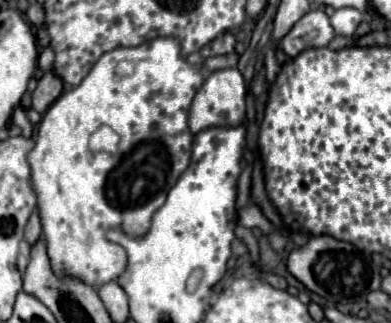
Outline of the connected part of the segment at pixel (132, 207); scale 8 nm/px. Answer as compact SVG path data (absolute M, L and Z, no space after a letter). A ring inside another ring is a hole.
M155 38L135 48L115 48L105 52L83 82L55 100L45 112L35 148L27 160L31 166L31 186L37 196L37 210L43 226L43 238L47 242L47 254L51 268L57 276L75 276L93 288L117 280L127 266L127 254L119 244L105 238L105 232L119 228L129 236L143 236L151 228L151 216L165 202L171 184L179 180L183 168L191 158L193 134L187 124L189 106L195 92L203 84L201 64L191 64L181 58L181 46L175 38ZM121 60L133 62L131 76L117 76L115 66ZM101 126L111 126L119 136L117 154L93 154L89 150L89 136Z

